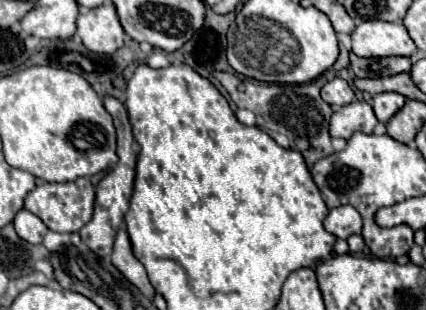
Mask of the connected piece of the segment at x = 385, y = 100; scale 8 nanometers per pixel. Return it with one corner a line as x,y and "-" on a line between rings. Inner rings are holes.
378,93
378,95
374,95
372,107
374,107
378,121
386,123
388,119
392,119
394,113
404,105
404,101
406,101
406,97
402,97
400,93

